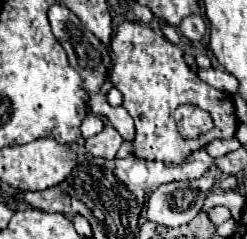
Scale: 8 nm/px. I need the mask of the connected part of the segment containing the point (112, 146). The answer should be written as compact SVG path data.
M104 128L100 134L86 140L86 150L92 156L116 158L120 144L122 144L122 136L116 132L116 128Z

